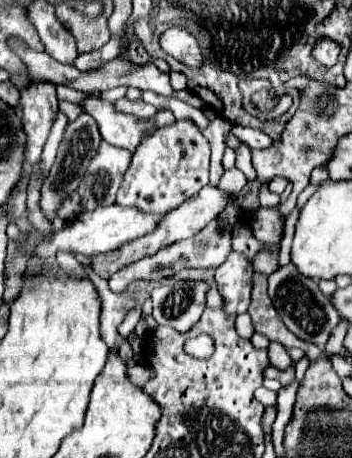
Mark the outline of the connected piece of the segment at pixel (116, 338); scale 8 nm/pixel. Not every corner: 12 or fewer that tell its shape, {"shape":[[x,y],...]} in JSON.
{"shape":[[86,268],[100,300],[100,336],[112,348],[120,344],[120,358],[134,352],[116,332],[136,300],[110,292],[108,281]]}

